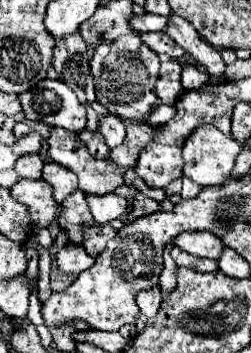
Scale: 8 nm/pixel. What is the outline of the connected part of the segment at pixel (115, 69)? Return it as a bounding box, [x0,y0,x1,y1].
[91,33,159,121]

